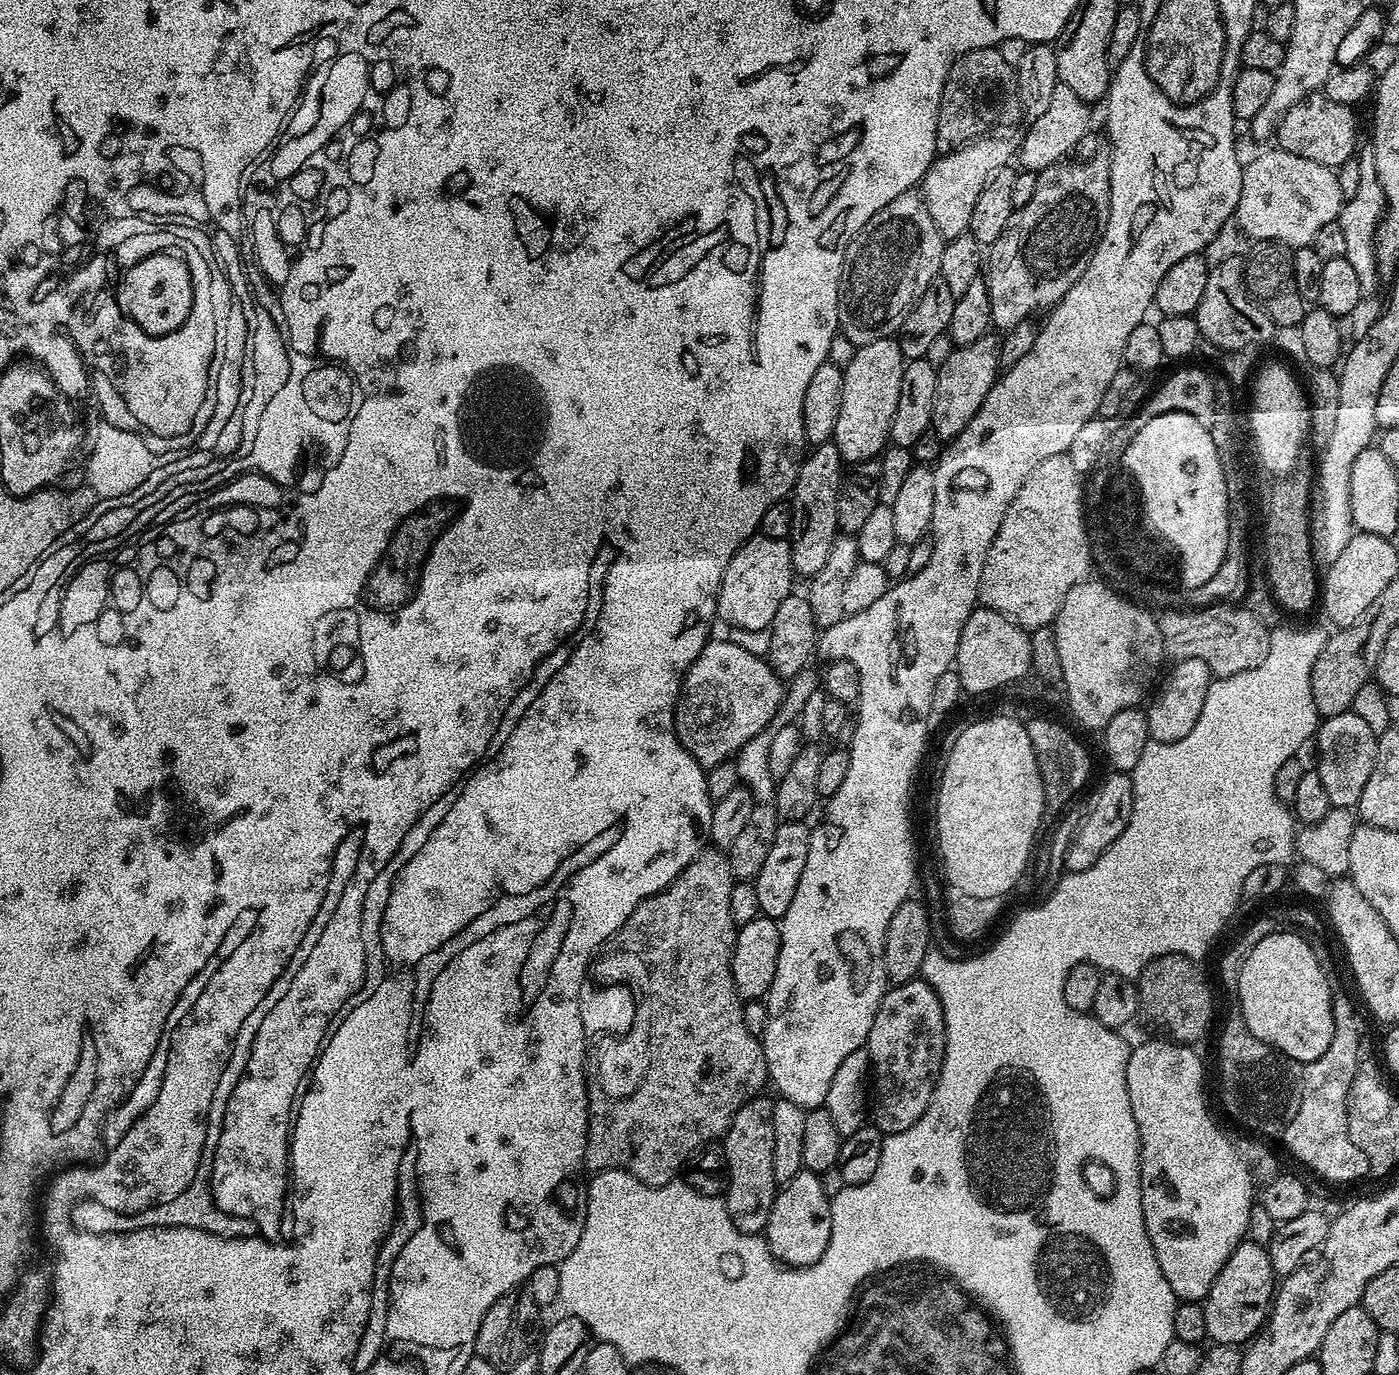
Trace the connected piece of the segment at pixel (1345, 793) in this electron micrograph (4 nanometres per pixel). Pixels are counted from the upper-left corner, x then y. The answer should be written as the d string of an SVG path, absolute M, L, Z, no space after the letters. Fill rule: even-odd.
M1351 710L1329 716L1319 725L1314 737L1314 744L1320 747L1316 771L1322 778L1331 807L1352 808L1359 803L1362 790L1376 765L1377 739L1377 733L1372 732L1370 726L1366 726L1366 722Z

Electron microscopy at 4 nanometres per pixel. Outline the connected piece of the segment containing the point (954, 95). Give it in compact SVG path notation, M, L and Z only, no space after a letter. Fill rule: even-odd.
M999 47L970 50L958 57L946 74L938 106L936 151L952 152L999 129L999 124L1012 124L1021 116L1017 69L1006 66Z

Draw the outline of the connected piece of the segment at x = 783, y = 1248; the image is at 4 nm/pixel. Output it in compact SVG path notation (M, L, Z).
M802 1170L789 1184L777 1191L776 1201L770 1210L766 1229L768 1249L781 1264L789 1268L809 1268L822 1258L832 1237L832 1205L824 1192L824 1181L817 1173Z

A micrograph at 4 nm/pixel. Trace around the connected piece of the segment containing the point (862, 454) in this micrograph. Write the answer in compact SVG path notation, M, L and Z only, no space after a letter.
M889 338L857 347L850 366L844 368L842 406L838 410L838 422L832 435L841 461L855 466L865 460L875 460L883 453L890 440L888 431L894 410L898 410L905 363L899 339Z

